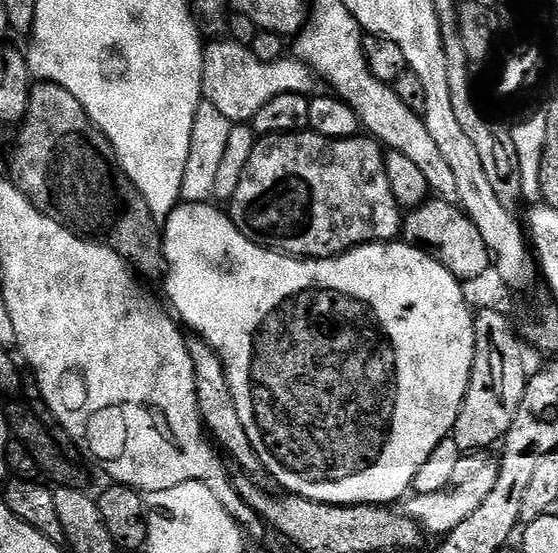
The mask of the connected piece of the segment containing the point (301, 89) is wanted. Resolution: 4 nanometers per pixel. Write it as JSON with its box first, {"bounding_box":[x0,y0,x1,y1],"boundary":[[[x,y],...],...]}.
{"bounding_box":[201,38,315,122],"boundary":[[[217,38],[204,45],[205,57],[203,58],[203,74],[201,75],[201,90],[204,99],[215,106],[224,118],[232,122],[249,122],[252,121],[255,114],[259,114],[259,110],[263,110],[263,106],[267,106],[267,102],[271,102],[271,98],[275,98],[279,94],[309,96],[314,91],[312,88],[315,73],[301,60],[282,58],[273,64],[259,62],[259,58],[255,58],[252,47],[245,45],[244,48],[243,45],[236,44],[235,41],[229,39]]]}

